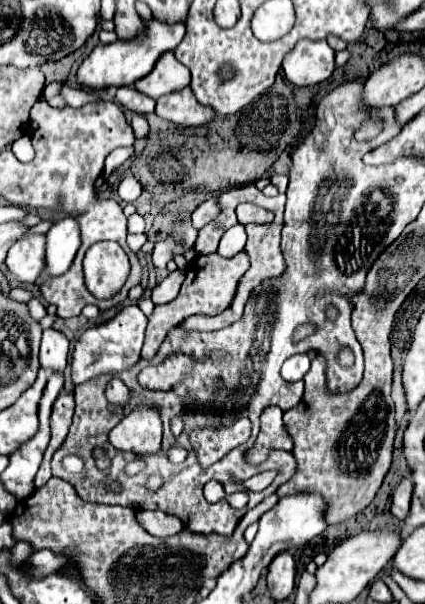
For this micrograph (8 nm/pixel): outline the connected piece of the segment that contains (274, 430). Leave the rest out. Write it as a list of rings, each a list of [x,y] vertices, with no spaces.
[[[278,407],[264,409],[260,417],[260,435],[256,439],[254,449],[250,449],[246,454],[246,461],[258,466],[266,460],[270,449],[284,449],[284,451],[292,449],[292,439],[284,429],[282,411]]]

